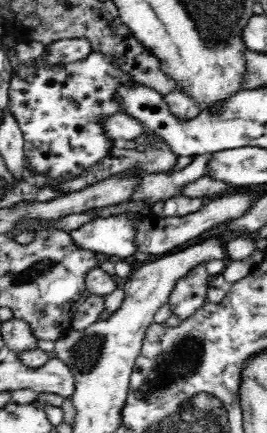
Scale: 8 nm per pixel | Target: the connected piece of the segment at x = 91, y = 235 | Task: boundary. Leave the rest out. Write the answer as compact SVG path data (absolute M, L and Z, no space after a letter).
M119 214L115 217L93 218L84 223L79 229L68 231L73 243L81 249L91 250L97 255L113 256L115 259L124 259L136 252L134 244L135 228L132 226L135 218L141 219L143 215L139 214Z

